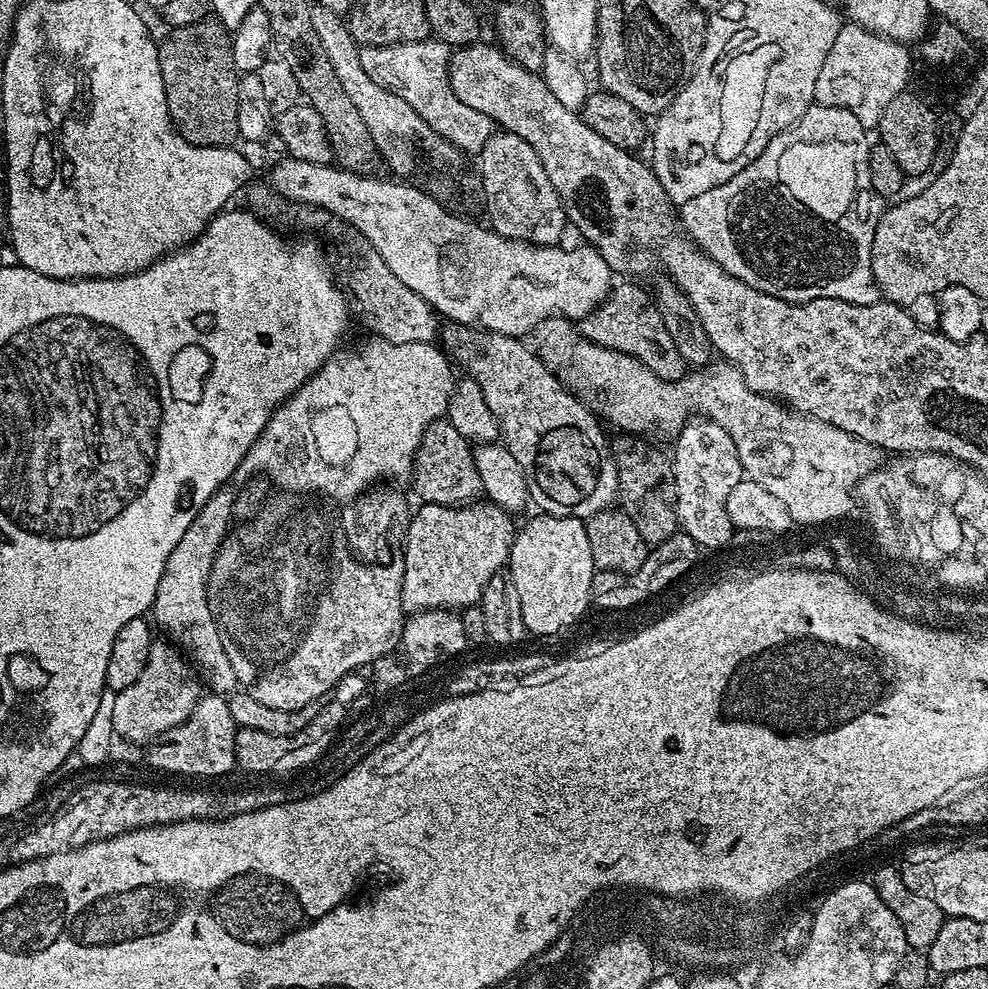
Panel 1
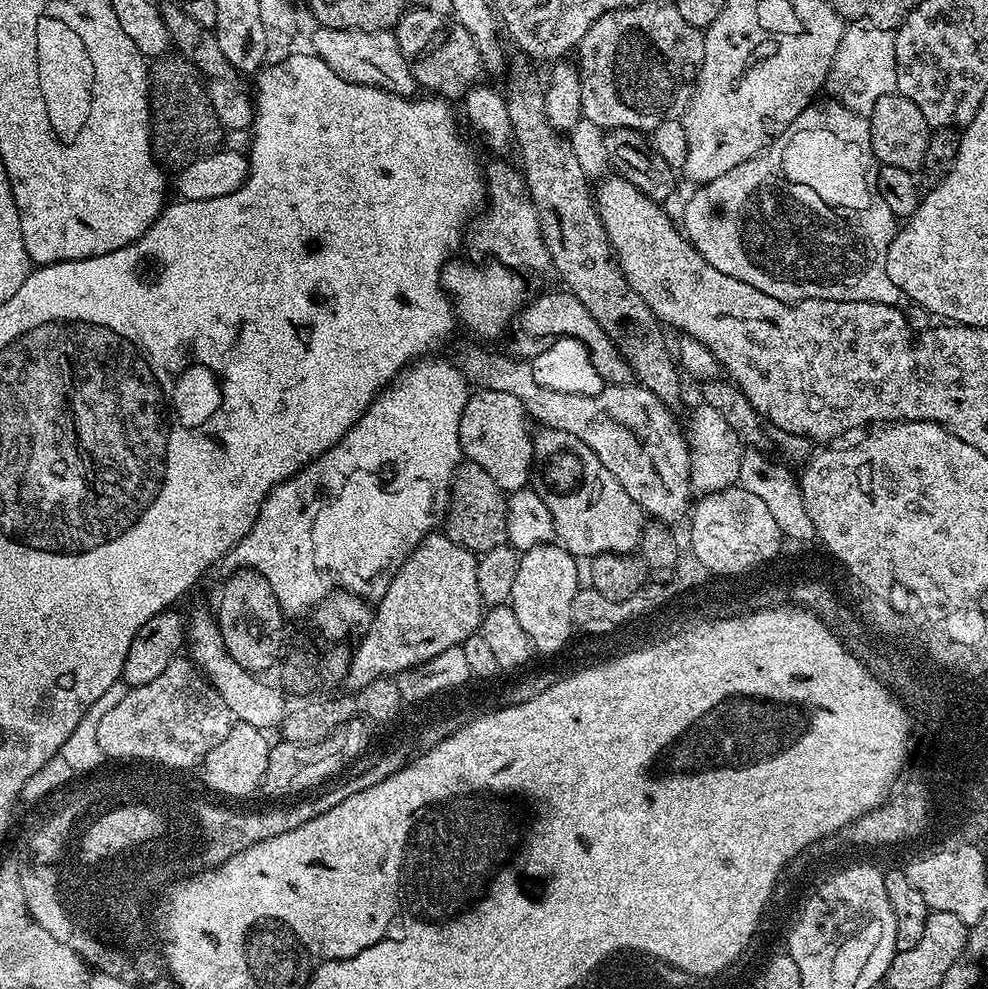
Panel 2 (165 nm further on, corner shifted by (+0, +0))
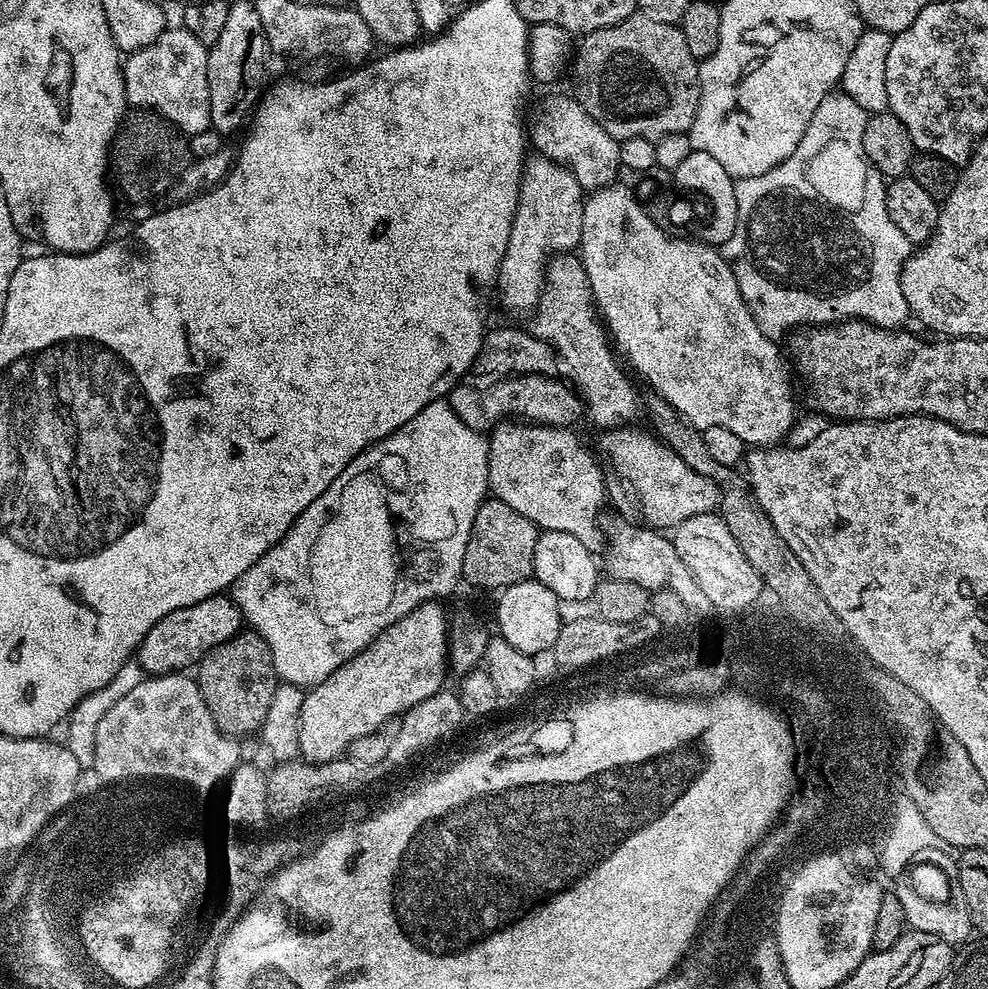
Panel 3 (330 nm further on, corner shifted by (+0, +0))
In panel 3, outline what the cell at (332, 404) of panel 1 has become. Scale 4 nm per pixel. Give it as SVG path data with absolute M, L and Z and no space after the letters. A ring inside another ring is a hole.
M444 398L432 400L430 406L414 414L414 418L406 422L406 426L394 430L394 434L382 438L376 444L369 444L366 451L355 456L346 466L346 470L342 470L342 474L338 474L338 478L330 482L328 489L318 498L314 498L314 502L310 502L310 506L306 506L302 514L298 514L283 538L273 548L268 549L266 554L262 554L262 558L258 558L258 562L254 562L254 566L250 566L250 570L246 570L230 589L232 601L239 606L240 615L246 621L247 627L258 633L269 647L277 677L283 683L294 684L303 690L315 688L317 684L330 678L334 670L338 670L363 648L370 646L374 638L382 634L382 630L406 618L406 614L410 614L418 606L443 601L443 596L450 595L455 590L456 583L461 583L464 575L464 555L468 539L472 536L474 518L489 492L488 441L485 433L468 426Z

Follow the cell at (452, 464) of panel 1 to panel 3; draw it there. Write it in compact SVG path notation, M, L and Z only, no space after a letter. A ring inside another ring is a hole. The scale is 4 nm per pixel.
M495 498L485 499L474 518L472 536L466 546L463 579L469 580L476 588L496 588L495 590L503 590L529 579L534 566L537 535L536 525L518 514L518 510Z

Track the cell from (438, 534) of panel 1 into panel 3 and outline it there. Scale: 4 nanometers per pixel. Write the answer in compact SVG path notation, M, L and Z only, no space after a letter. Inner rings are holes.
M433 602L430 604L423 604L418 606L410 614L406 614L406 618L402 618L398 622L394 622L386 630L382 630L382 634L378 634L378 638L374 638L374 642L370 646L358 653L354 658L350 658L350 662L346 662L338 670L334 670L334 674L330 674L330 678L326 678L317 684L315 688L307 689L304 697L303 708L301 708L300 718L300 750L299 755L305 761L313 764L329 764L331 760L338 760L348 750L351 744L358 738L364 738L367 735L372 735L375 732L381 731L389 722L395 721L397 718L402 717L404 712L410 710L411 707L418 705L423 699L430 698L436 692L441 691L445 687L444 684L444 667L449 667L449 649L448 649L448 626L449 626L449 613L444 613L445 605L440 602Z

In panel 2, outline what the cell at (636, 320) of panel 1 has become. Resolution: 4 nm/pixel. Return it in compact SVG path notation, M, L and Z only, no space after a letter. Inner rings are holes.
M567 290L559 291L540 296L533 304L531 301L519 313L518 320L523 322L530 332L538 332L538 334L558 332L561 336L580 340L589 352L592 366L596 368L596 372L600 374L607 385L629 383L633 379L632 370L625 363L617 348L612 345L609 336L605 334L598 322L594 322L594 318L590 318L586 306L582 306L582 302L578 302L578 298L573 292Z

